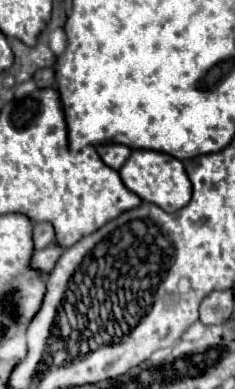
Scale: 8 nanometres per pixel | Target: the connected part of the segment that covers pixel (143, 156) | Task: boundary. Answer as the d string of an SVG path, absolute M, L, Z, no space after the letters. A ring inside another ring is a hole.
M145 149L131 151L131 155L125 161L125 165L119 169L119 175L121 175L123 185L129 191L133 191L135 195L139 195L143 201L159 205L167 213L179 211L191 199L191 181L189 181L187 173L185 173L183 163L179 159L167 155L167 153L145 151Z

